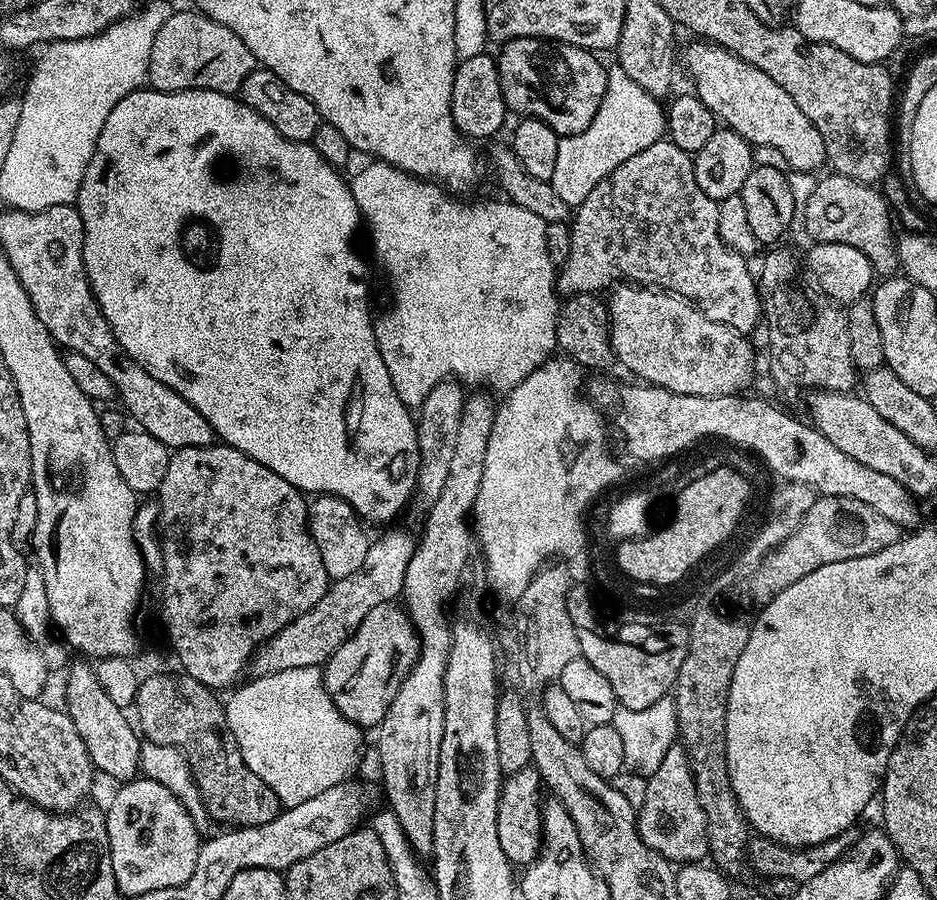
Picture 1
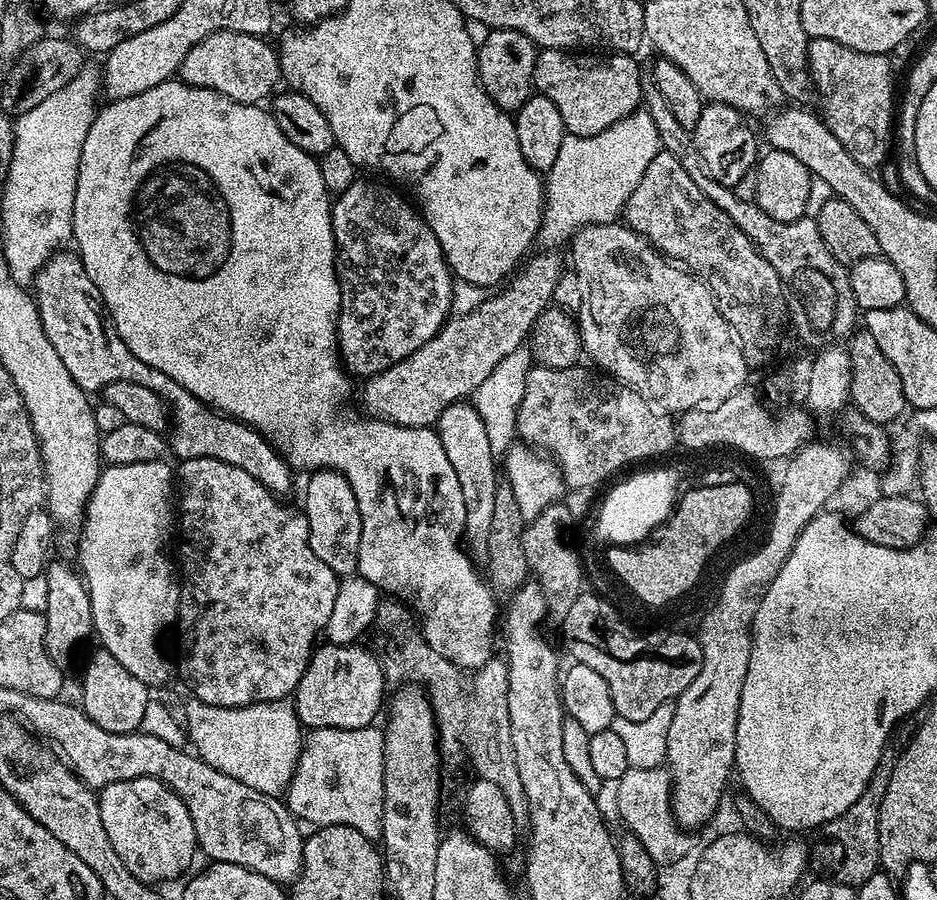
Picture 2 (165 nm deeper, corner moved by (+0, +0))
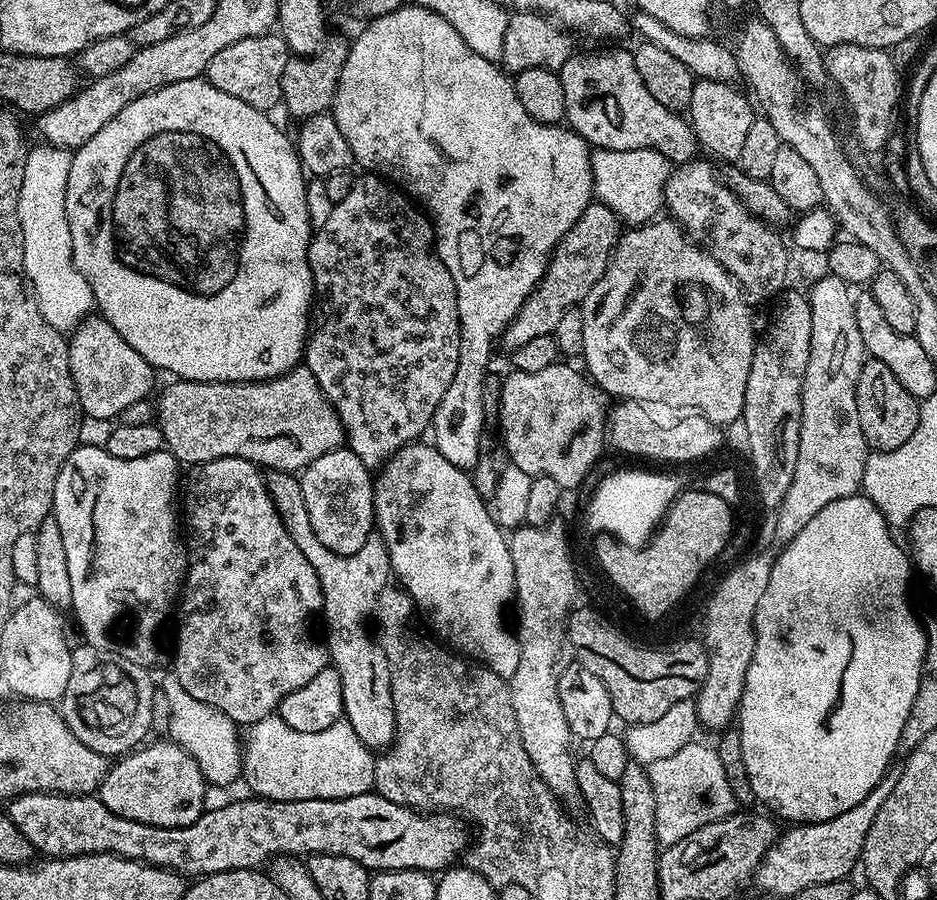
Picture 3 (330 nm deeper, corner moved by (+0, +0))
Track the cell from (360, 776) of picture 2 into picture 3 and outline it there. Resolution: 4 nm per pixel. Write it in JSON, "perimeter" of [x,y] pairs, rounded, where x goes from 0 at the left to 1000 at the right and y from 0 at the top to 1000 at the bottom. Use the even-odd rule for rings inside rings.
{"perimeter":[[[298,793],[280,798],[273,804],[266,804],[258,822],[258,867],[270,876],[274,886],[284,889],[360,889],[374,887],[387,880],[396,880],[401,874],[399,856],[401,840],[398,832],[392,831],[378,816],[371,801],[364,799],[339,816],[322,816],[322,811],[313,811],[301,802]]]}

